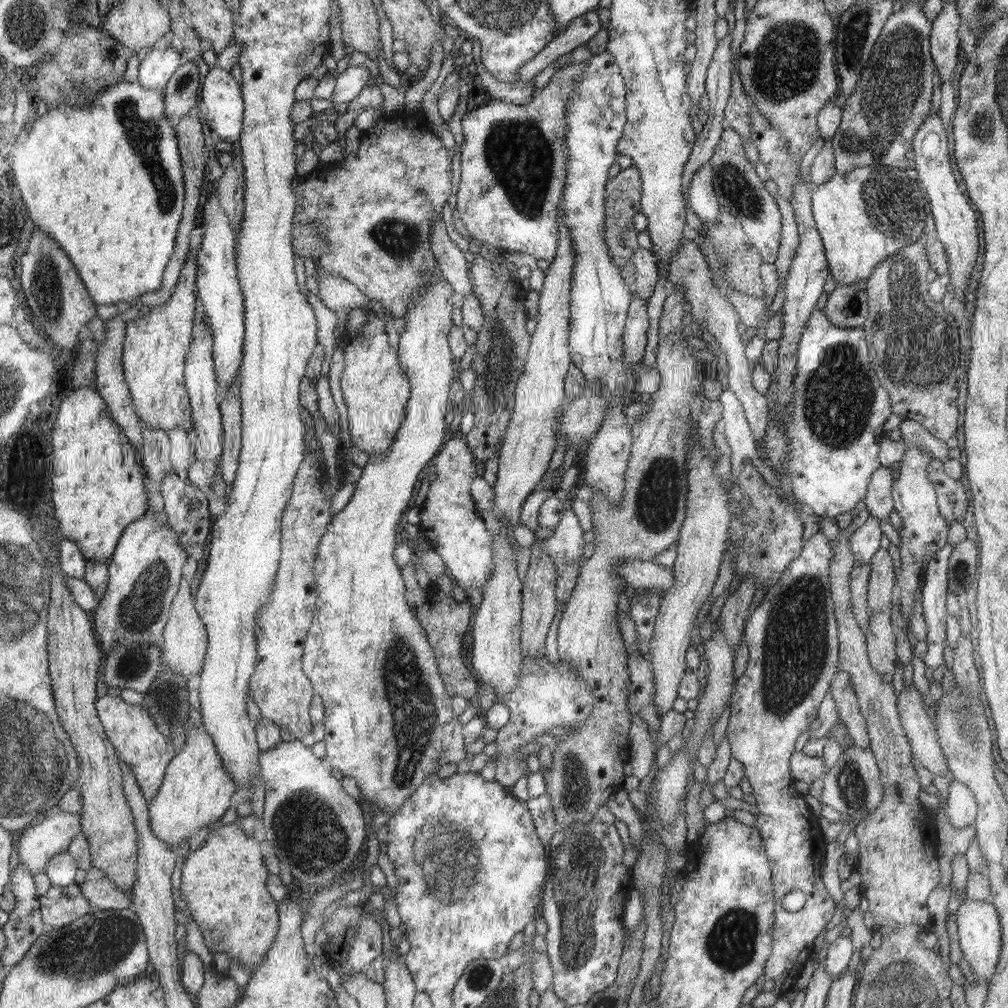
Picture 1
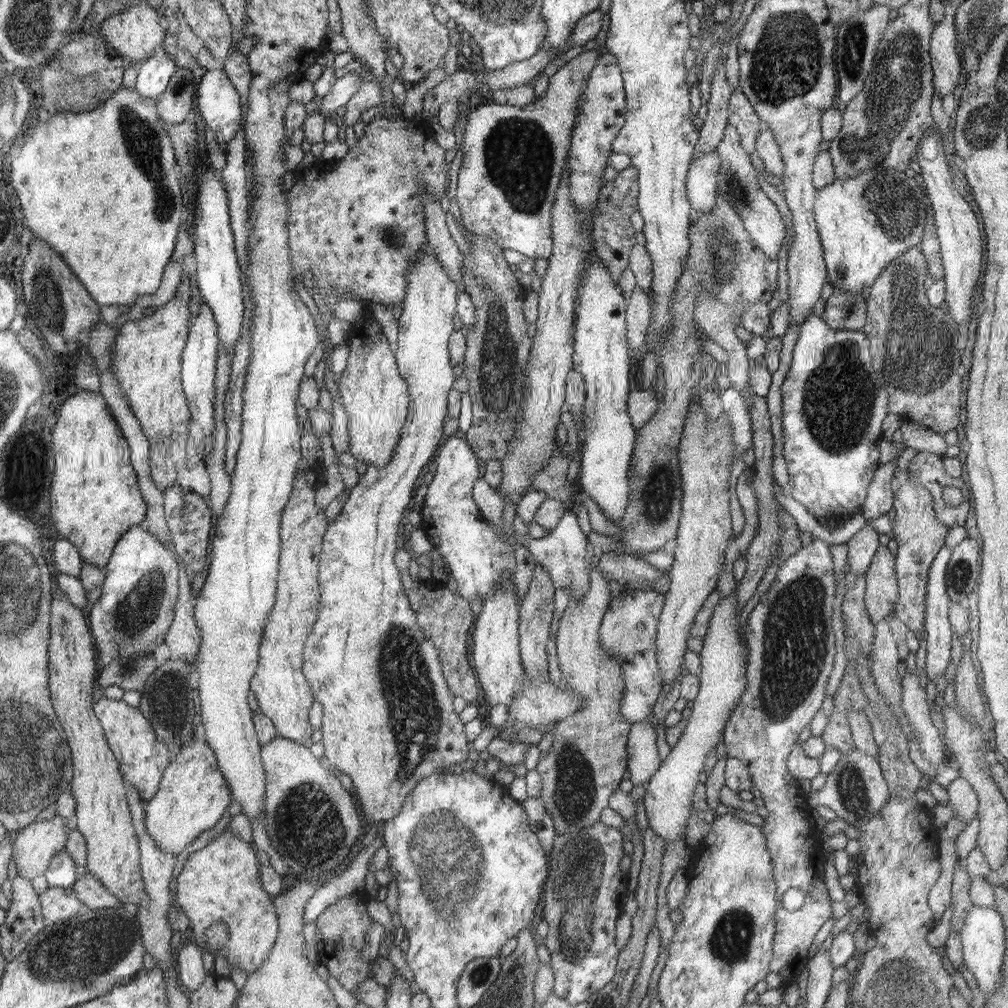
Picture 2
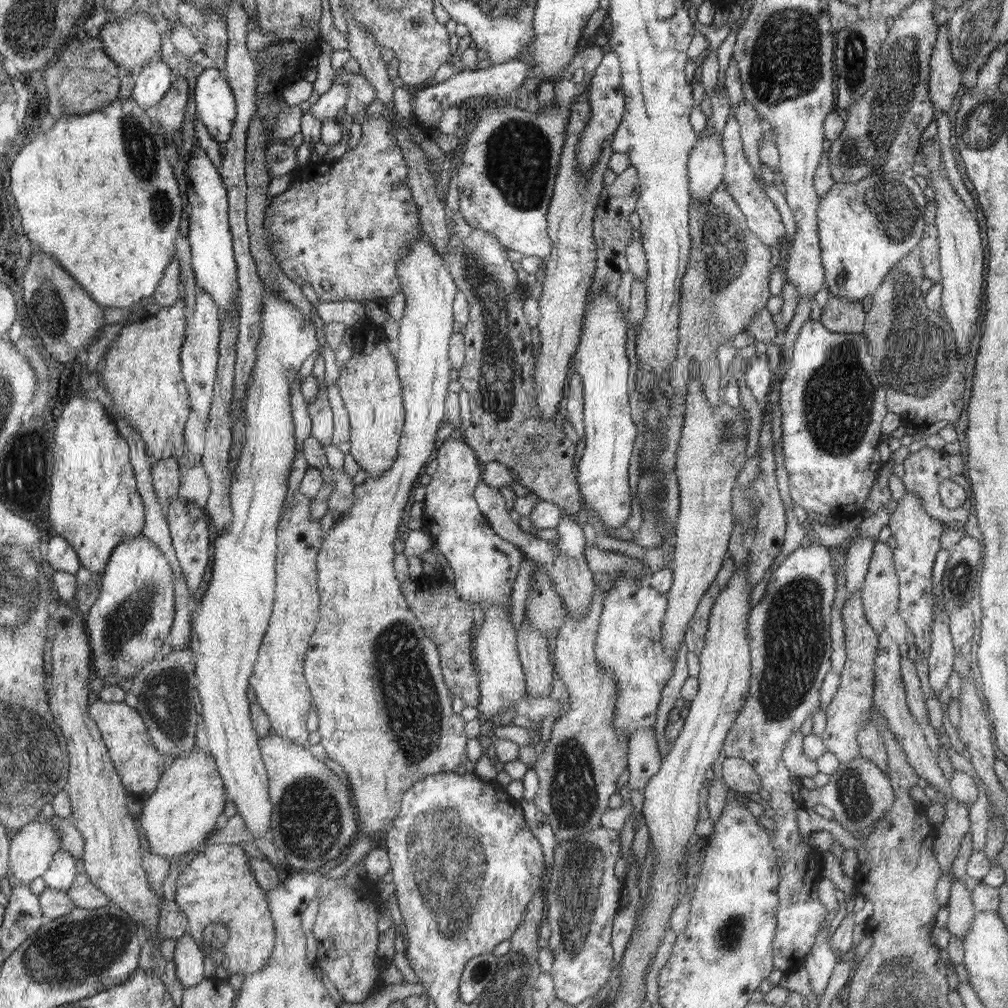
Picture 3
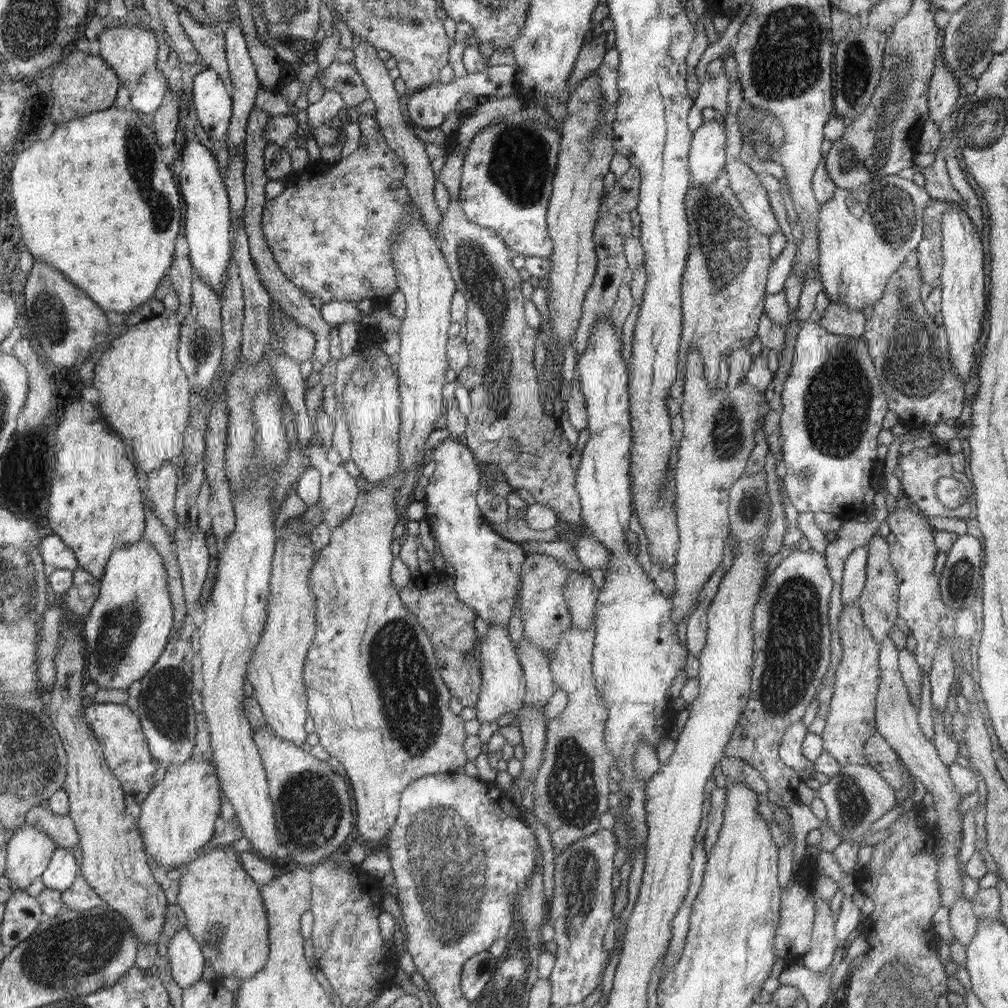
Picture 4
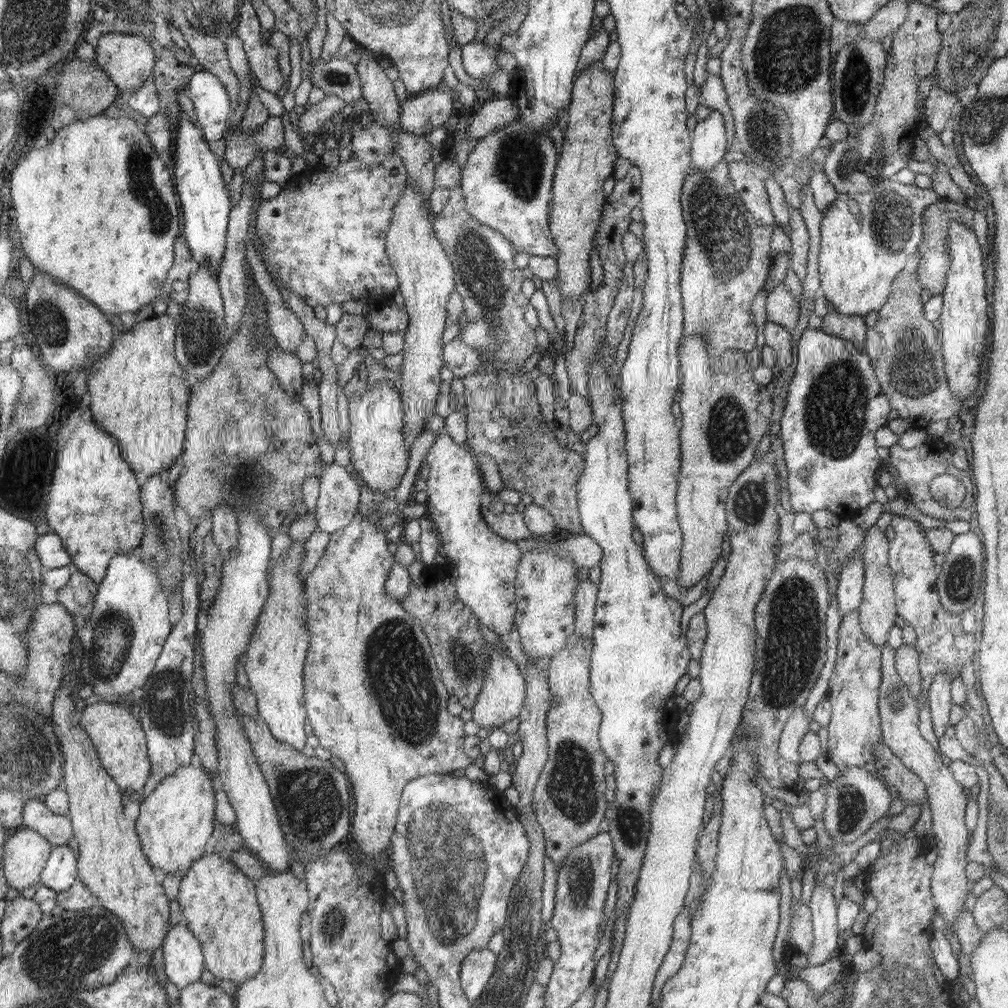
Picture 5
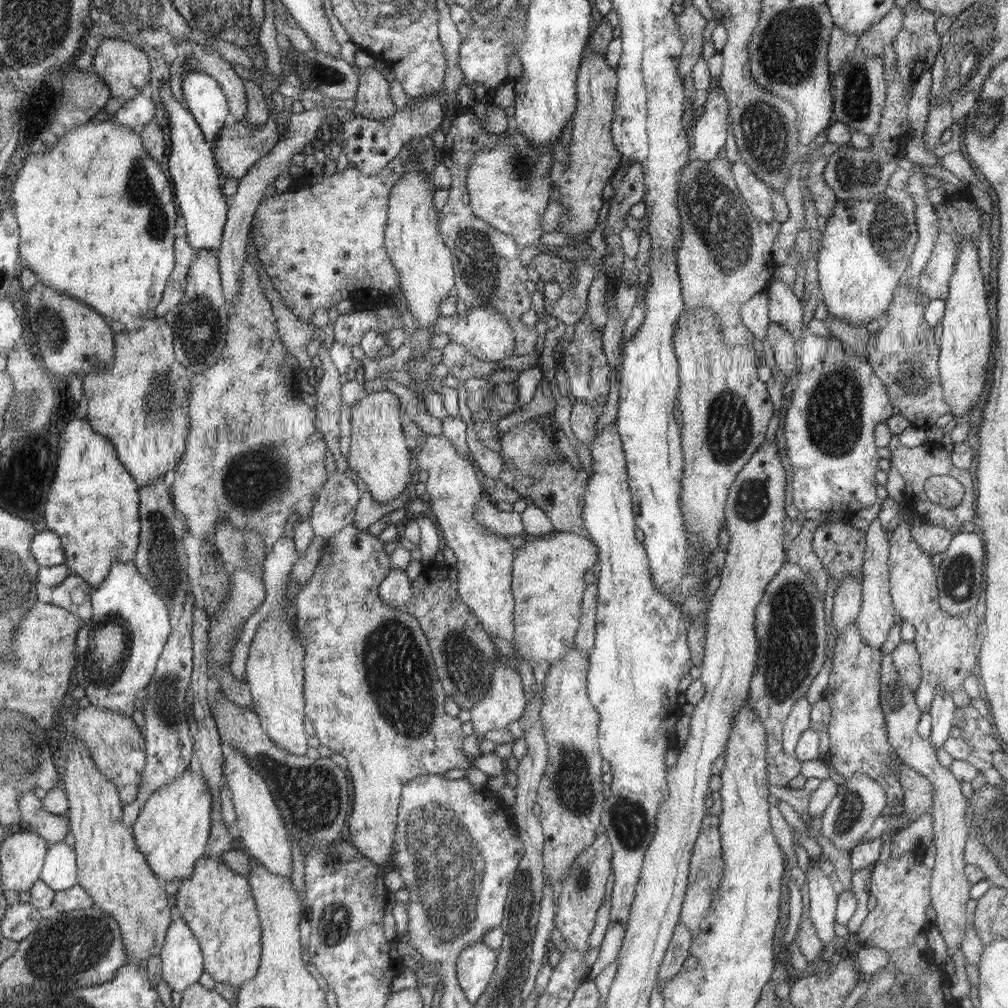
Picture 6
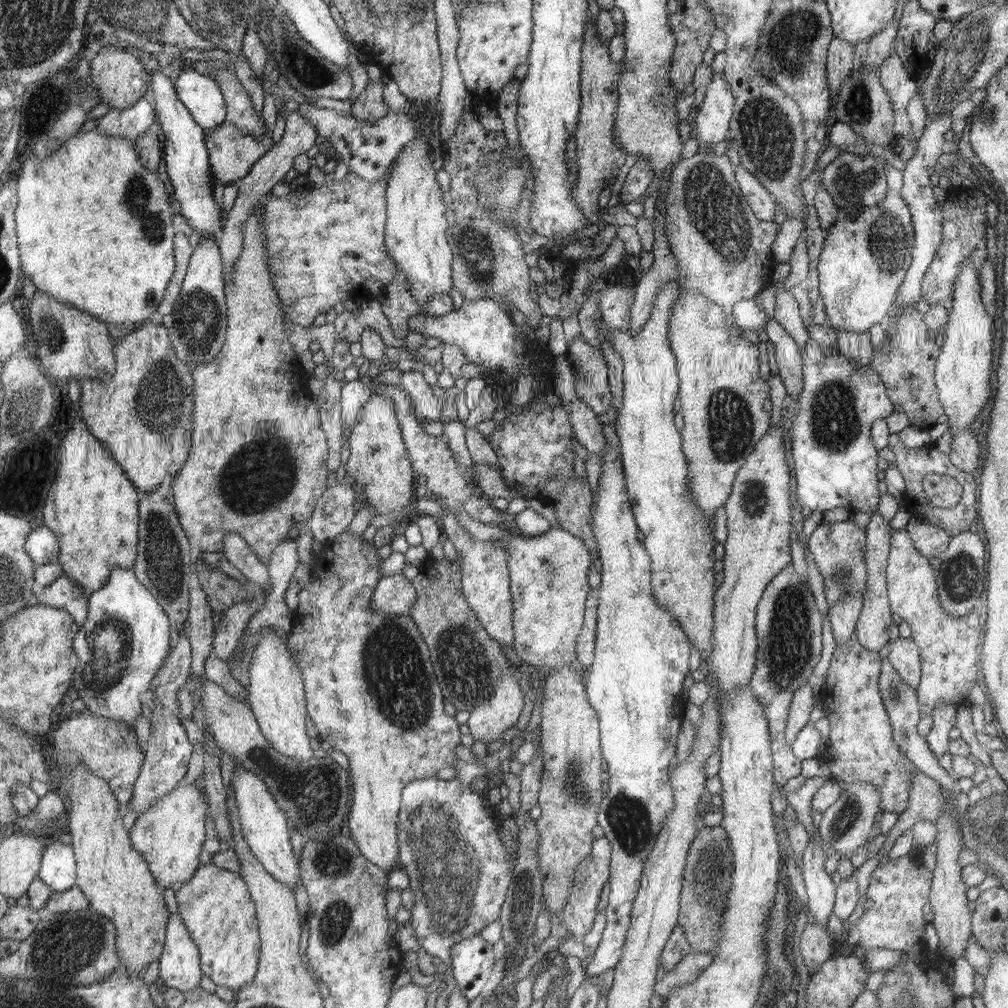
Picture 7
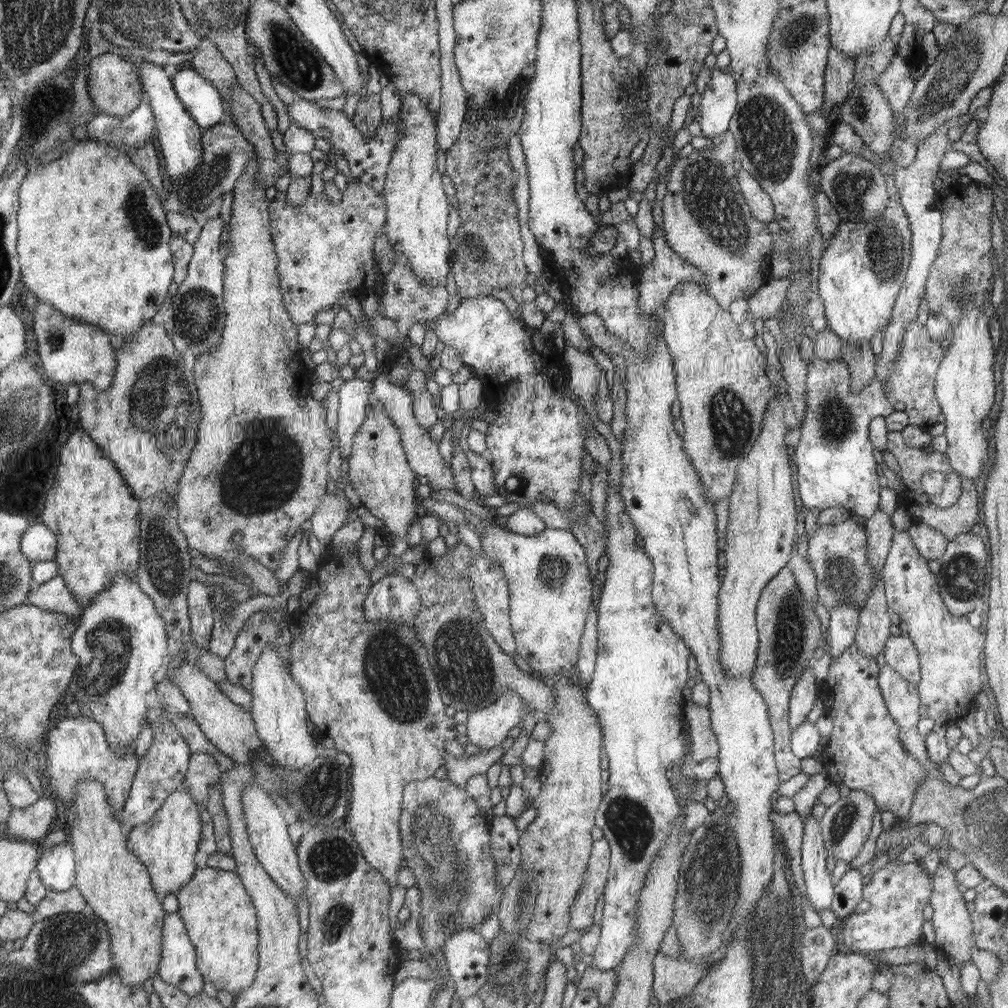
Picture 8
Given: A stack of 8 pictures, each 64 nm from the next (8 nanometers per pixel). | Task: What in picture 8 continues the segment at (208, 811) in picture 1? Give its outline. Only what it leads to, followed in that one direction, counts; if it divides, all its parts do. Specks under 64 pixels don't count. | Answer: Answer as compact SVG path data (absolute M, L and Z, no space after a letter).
M179 789L164 800L162 807L152 815L148 823L134 826L130 830L128 849L136 853L140 861L147 866L156 893L164 896L170 892L176 893L195 876L195 870L198 869L198 844L202 832L201 808L188 789Z

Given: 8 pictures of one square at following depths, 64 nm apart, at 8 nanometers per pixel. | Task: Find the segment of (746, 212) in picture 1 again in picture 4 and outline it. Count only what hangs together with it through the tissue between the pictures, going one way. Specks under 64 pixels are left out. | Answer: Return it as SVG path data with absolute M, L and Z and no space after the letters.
M732 79L728 85L728 117L723 119L724 130L727 132L727 162L725 165L725 172L728 178L731 179L731 190L738 196L739 202L743 206L743 210L747 212L747 216L751 220L752 227L760 230L760 234L766 237L771 237L780 230L774 210L770 206L770 200L766 196L766 190L762 188L758 176L754 176L754 170L738 160L738 154L742 150L742 134L740 134L740 124L738 122L738 108L744 103L743 88L741 82Z

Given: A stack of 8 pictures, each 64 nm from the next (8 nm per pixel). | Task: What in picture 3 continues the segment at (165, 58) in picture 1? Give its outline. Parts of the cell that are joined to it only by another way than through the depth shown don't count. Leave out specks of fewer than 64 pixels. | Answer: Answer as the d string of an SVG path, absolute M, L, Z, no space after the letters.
M156 57L148 65L134 75L134 88L131 92L132 99L144 107L146 110L153 111L172 84L172 69L168 63L162 61L161 57Z

